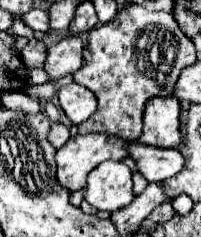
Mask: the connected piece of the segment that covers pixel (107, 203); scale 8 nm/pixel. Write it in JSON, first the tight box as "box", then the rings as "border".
{"box":[86,161,134,211],"border":[[[104,161],[90,175],[86,201],[100,211],[118,211],[134,201],[132,171],[122,161]]]}

